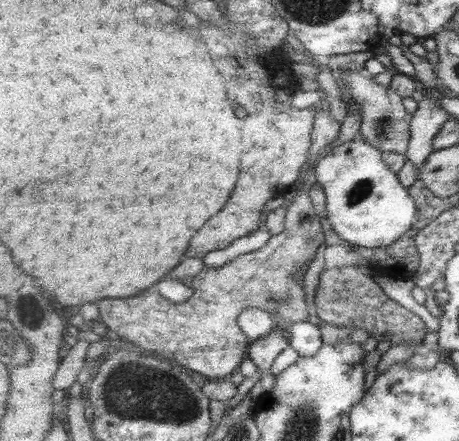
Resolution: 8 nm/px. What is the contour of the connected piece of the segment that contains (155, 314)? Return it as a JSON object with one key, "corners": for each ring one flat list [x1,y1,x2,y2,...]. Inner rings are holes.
{"corners":[[317,108,317,118,315,128,313,129,313,146,309,151,309,160,304,168,309,168,305,185,301,185,299,193,295,196,293,205,287,210,285,230,277,236,272,236,271,240,257,252,246,252,239,255,236,259,225,258,225,266,213,268,205,266,203,270,193,278,192,288,195,295,191,301,185,304,174,304,166,300,156,289,147,290,138,296,127,299,103,299,98,303,103,323,109,332,125,342,134,344,137,347,147,351,153,351,163,355,167,360,179,362,191,371,195,371,203,376,223,380,229,378,230,374,239,370,241,363,247,358,251,342,243,333,238,325,238,318,247,308,261,308,269,312,271,316,279,317,277,328,281,332,289,334,290,324,294,322,308,321,311,318,309,314,309,304,307,293,305,293,304,282,297,283,294,276,300,268,311,264,316,258,321,247,327,242,327,234,324,231,325,220,317,214,311,200,311,188,317,183,317,173,315,167,309,167,309,164,317,162,327,154,327,148,337,142,339,132,341,132,341,123,331,114,331,110,322,110]]}

